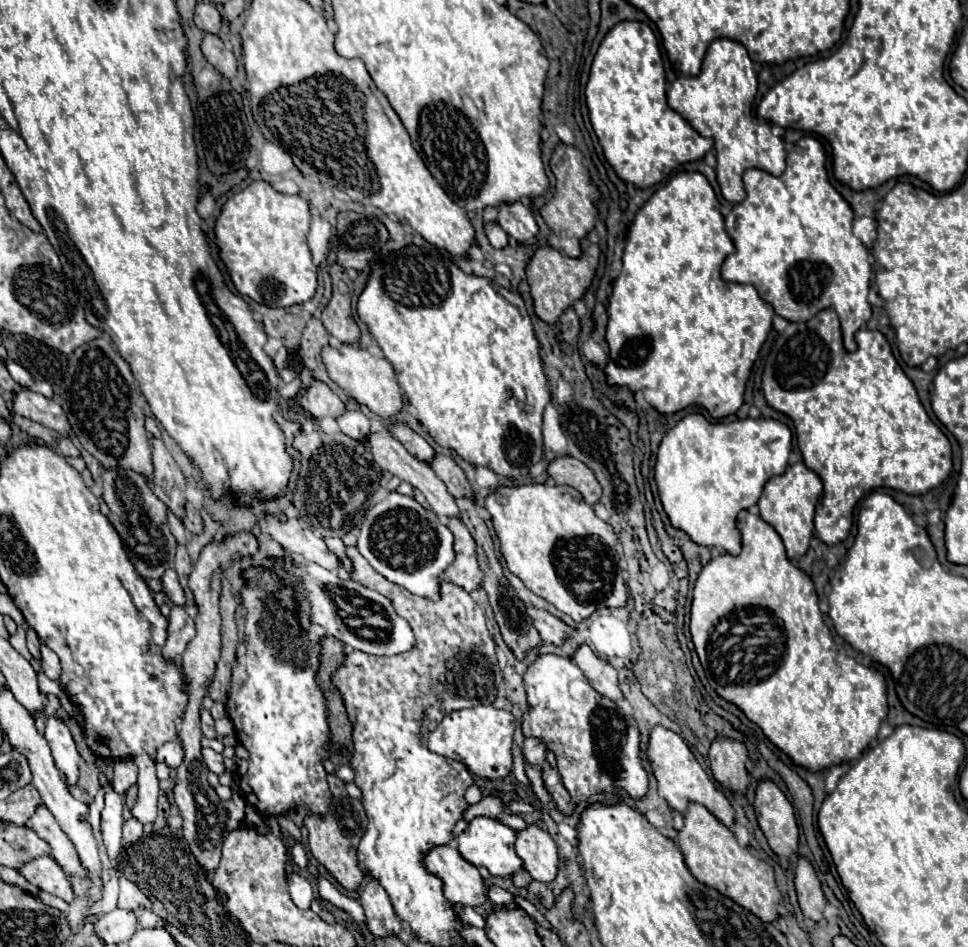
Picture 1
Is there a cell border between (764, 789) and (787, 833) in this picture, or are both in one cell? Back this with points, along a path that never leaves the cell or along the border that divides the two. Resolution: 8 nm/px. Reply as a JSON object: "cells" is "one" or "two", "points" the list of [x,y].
{"cells":"one","points":[[779,796]]}

